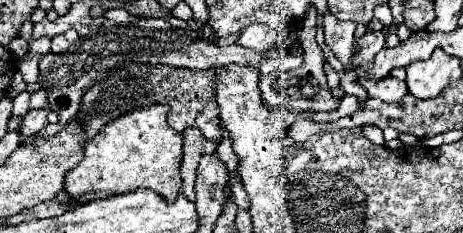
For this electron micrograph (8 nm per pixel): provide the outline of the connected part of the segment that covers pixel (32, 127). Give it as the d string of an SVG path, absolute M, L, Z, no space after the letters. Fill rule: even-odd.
M30 109L22 117L22 125L18 127L20 141L24 141L24 139L28 139L28 137L32 137L36 133L40 133L48 125L48 121L46 121L48 113L50 113L50 109Z

